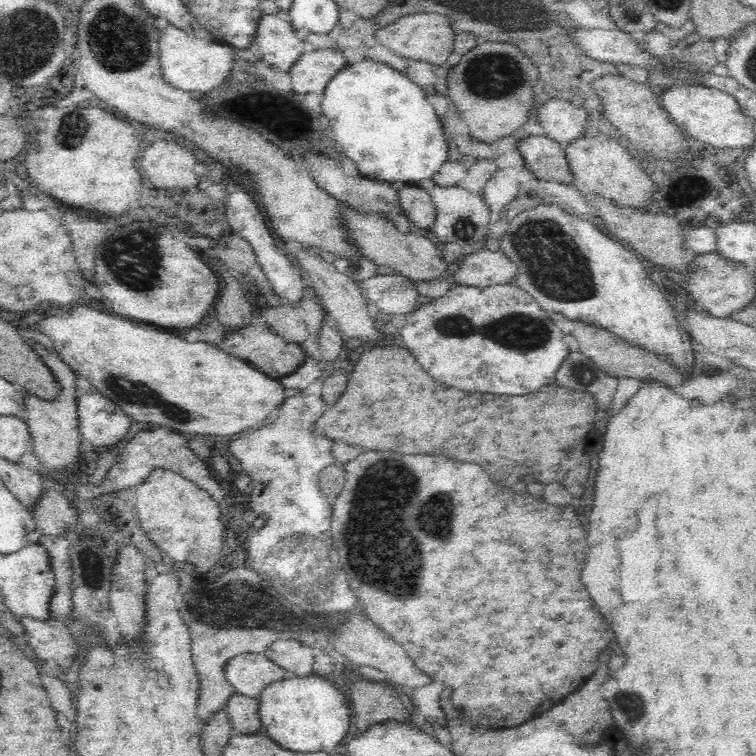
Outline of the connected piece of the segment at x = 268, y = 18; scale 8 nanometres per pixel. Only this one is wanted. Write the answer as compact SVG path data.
M275 12L262 14L258 20L254 42L259 46L262 58L278 68L281 73L288 73L292 64L298 60L298 56L304 52L304 40L298 39L295 31L287 17Z

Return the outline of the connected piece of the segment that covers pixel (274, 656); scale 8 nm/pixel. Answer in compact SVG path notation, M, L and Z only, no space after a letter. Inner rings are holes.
M275 640L264 653L278 666L296 672L298 676L308 676L313 672L315 661L313 647L306 646L297 640Z

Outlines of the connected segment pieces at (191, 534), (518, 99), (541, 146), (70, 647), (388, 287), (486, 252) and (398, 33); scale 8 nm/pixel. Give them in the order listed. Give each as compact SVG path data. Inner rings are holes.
M154 468L150 474L138 484L134 497L134 505L139 516L139 521L143 532L156 545L156 550L164 552L170 556L174 562L183 562L200 567L199 575L208 574L209 568L214 567L222 555L224 530L230 522L224 522L220 518L220 507L218 500L211 496L206 489L200 488L195 482L188 480L181 474L172 472L166 468Z
M486 41L452 66L446 75L446 92L456 105L460 120L468 126L469 135L482 142L494 142L516 132L528 120L538 75L536 65L510 41Z
M532 134L518 140L518 151L526 167L538 179L571 184L572 175L568 168L565 146L547 136Z
M20 617L19 621L39 660L55 660L56 672L69 670L69 666L74 664L74 658L78 656L78 644L64 621L52 618L40 621L32 617Z
M402 274L372 276L359 283L360 291L373 311L386 314L408 314L418 306L413 282Z
M485 246L468 254L452 278L455 285L487 288L510 284L518 275L518 265L500 248L496 251Z
M436 12L406 14L398 18L396 22L378 28L374 32L377 42L389 48L396 56L417 61L426 61L431 64L444 64L454 48L454 36L456 35L450 21L442 14Z

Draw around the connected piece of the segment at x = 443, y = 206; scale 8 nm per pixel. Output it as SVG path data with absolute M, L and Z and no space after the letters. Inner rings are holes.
M433 184L428 190L436 207L436 218L429 229L436 234L442 242L457 242L460 246L474 244L486 238L486 232L489 230L490 207L484 202L481 194L470 192L462 188L459 184L456 186L438 186Z

